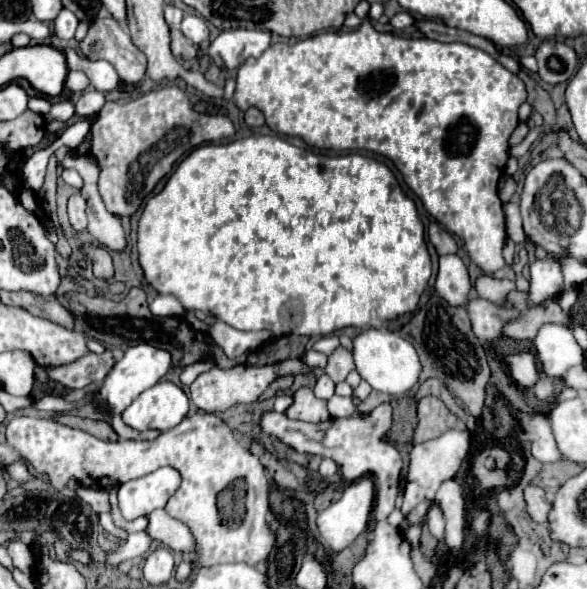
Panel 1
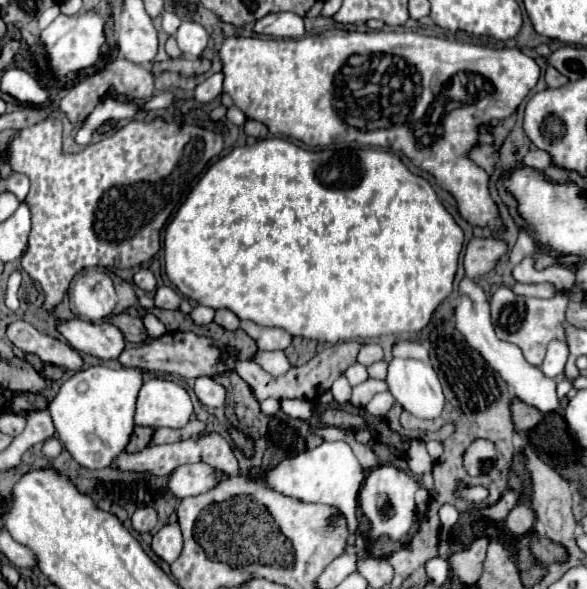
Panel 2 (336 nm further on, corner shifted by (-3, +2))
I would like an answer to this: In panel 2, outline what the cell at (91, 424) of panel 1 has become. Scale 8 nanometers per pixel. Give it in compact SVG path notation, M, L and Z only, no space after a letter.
M136 426L136 428L134 428L134 434L132 434L132 438L130 438L130 444L128 444L128 448L126 448L126 452L140 452L140 450L144 450L144 448L150 444L152 436L154 436L154 430L152 430L152 428Z

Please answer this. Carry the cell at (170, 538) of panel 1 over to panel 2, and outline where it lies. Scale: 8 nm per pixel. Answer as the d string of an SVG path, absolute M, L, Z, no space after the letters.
M138 508L132 514L132 528L136 532L150 532L150 530L154 530L156 522L158 522L158 516L156 516L154 508Z

